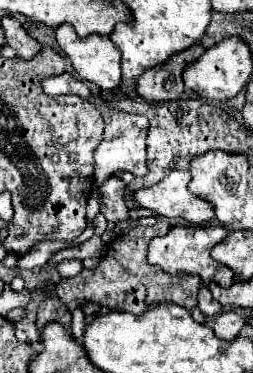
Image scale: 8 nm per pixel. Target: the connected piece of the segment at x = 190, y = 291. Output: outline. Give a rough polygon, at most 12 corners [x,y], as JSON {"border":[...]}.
{"border":[[152,227],[114,239],[96,269],[62,279],[66,305],[86,299],[144,313],[154,301],[196,307],[198,275],[146,259]]}

